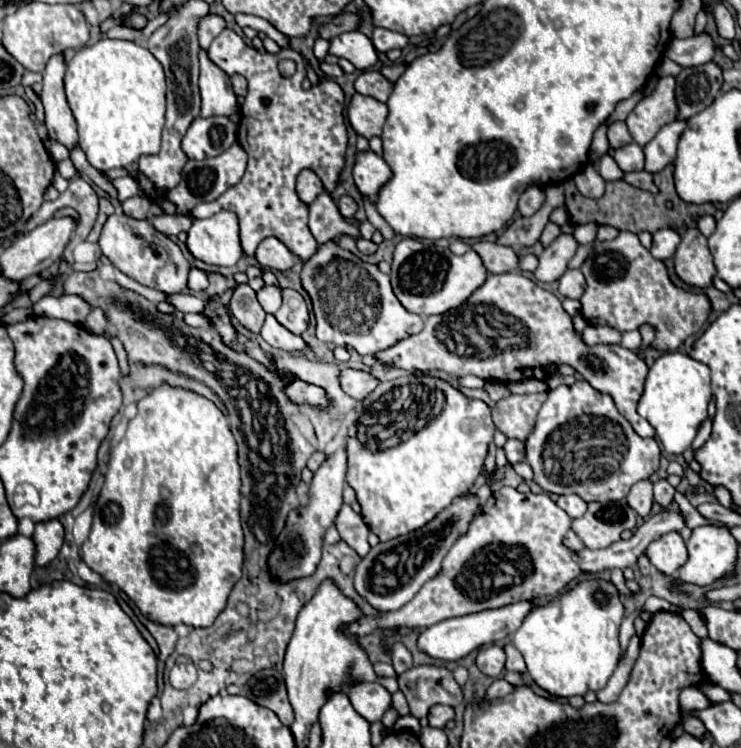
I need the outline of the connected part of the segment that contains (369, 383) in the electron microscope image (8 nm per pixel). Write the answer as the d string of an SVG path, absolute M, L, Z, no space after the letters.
M340 366L338 380L340 380L342 390L358 402L362 402L380 384L380 380L372 372L356 370L356 368L350 368L350 366Z

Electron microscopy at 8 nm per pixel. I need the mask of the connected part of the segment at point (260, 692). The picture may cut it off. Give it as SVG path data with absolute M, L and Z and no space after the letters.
M272 668L260 670L244 686L244 696L250 698L252 702L272 710L284 726L290 726L294 722L294 712L288 702L286 682L284 682L282 672L272 670Z

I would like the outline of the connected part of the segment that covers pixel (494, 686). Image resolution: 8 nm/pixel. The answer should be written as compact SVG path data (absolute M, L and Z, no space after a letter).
M498 678L498 680L494 680L494 682L490 684L490 688L486 690L486 696L484 696L484 700L502 698L502 696L506 696L506 694L510 694L510 692L512 692L512 684L508 684L506 680Z

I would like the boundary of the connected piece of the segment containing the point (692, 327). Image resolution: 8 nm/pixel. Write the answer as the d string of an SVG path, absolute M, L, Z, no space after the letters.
M620 232L614 240L610 242L594 242L592 252L588 254L588 258L584 260L584 264L580 266L584 278L586 278L586 290L580 298L582 304L582 316L588 320L588 324L592 326L612 326L620 332L624 330L636 330L640 324L652 324L656 330L656 340L654 340L654 348L664 350L664 352L674 352L690 334L698 332L708 314L710 314L710 302L704 294L686 294L684 290L676 288L670 278L668 278L668 270L666 266L652 258L652 254L642 246L638 234L634 232Z

